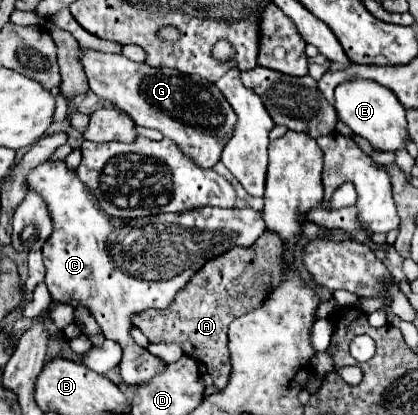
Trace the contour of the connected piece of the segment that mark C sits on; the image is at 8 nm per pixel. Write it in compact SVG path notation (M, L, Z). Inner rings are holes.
M46 161L38 167L34 167L28 173L26 189L38 191L42 195L42 199L46 199L46 203L50 207L50 217L54 219L54 231L52 231L50 239L46 239L44 249L42 249L44 251L44 265L46 265L46 285L48 285L52 299L62 301L62 303L70 303L70 305L84 305L92 311L94 319L102 327L104 337L117 341L122 347L120 375L122 375L124 383L128 383L128 385L146 383L154 375L160 375L164 371L162 359L150 355L144 347L138 346L131 338L130 319L132 319L132 315L146 311L146 309L152 309L152 307L154 309L170 307L176 293L182 287L186 287L190 277L196 271L200 271L210 257L214 257L216 253L220 255L234 245L250 247L266 229L260 211L238 209L238 207L234 207L234 209L200 207L194 211L162 213L156 217L144 217L144 219L132 219L132 221L114 219L98 207L94 195L76 177L76 173L66 167L64 161ZM124 227L130 227L132 235L122 235L120 231Z

